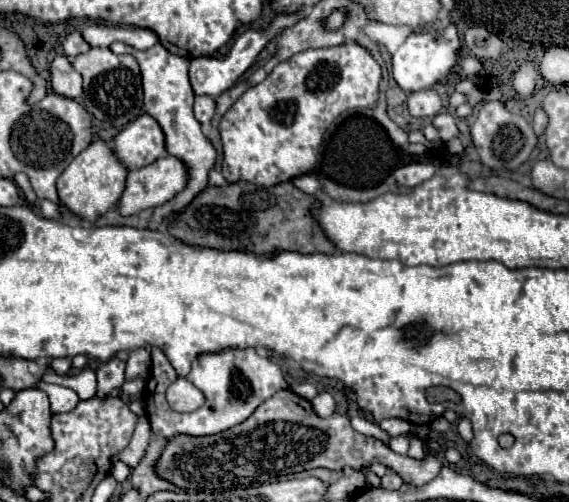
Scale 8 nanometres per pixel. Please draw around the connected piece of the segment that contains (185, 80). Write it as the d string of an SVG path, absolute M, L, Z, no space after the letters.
M113 42L109 46L109 50L113 54L131 54L135 56L135 60L141 66L141 82L143 82L143 104L147 114L151 114L159 126L165 132L165 142L167 142L167 152L177 156L179 160L183 160L189 168L189 184L183 192L179 192L171 202L155 208L155 214L149 222L149 228L159 228L165 224L165 220L173 214L183 210L205 186L207 186L207 174L215 164L215 148L211 146L211 142L205 138L205 134L201 132L201 124L195 120L193 116L193 90L189 84L189 60L175 56L171 52L167 52L161 44L155 44L149 50L135 50L123 42Z

